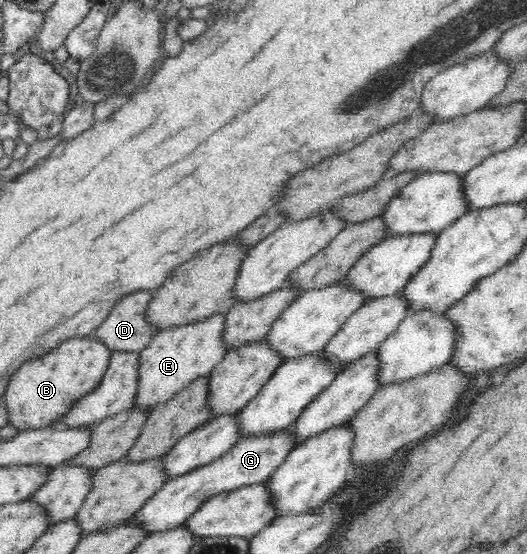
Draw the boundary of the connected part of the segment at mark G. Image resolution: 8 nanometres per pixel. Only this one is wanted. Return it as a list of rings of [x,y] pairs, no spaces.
[[[289,428],[271,433],[268,436],[249,437],[237,441],[235,445],[219,459],[194,469],[184,476],[167,479],[165,483],[132,515],[132,523],[137,530],[147,536],[154,536],[165,531],[172,531],[195,513],[195,510],[212,495],[244,488],[245,486],[261,484],[270,473],[285,461],[287,454],[293,449],[290,445]]]

